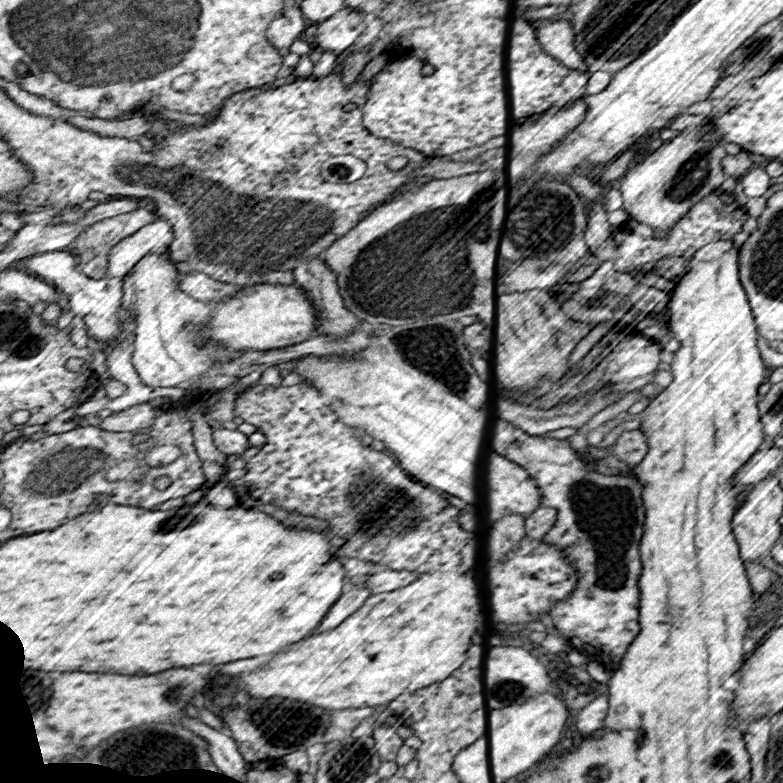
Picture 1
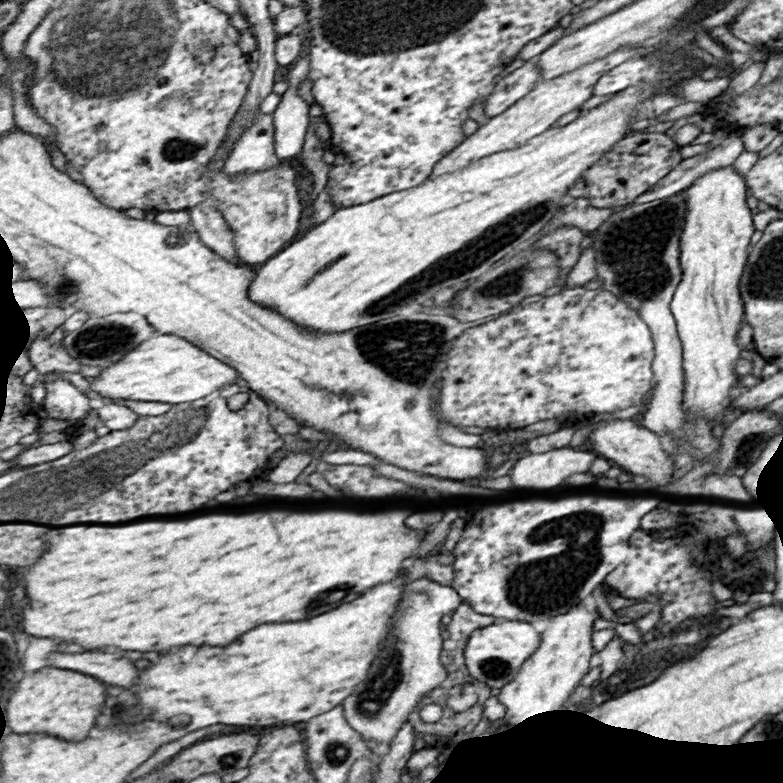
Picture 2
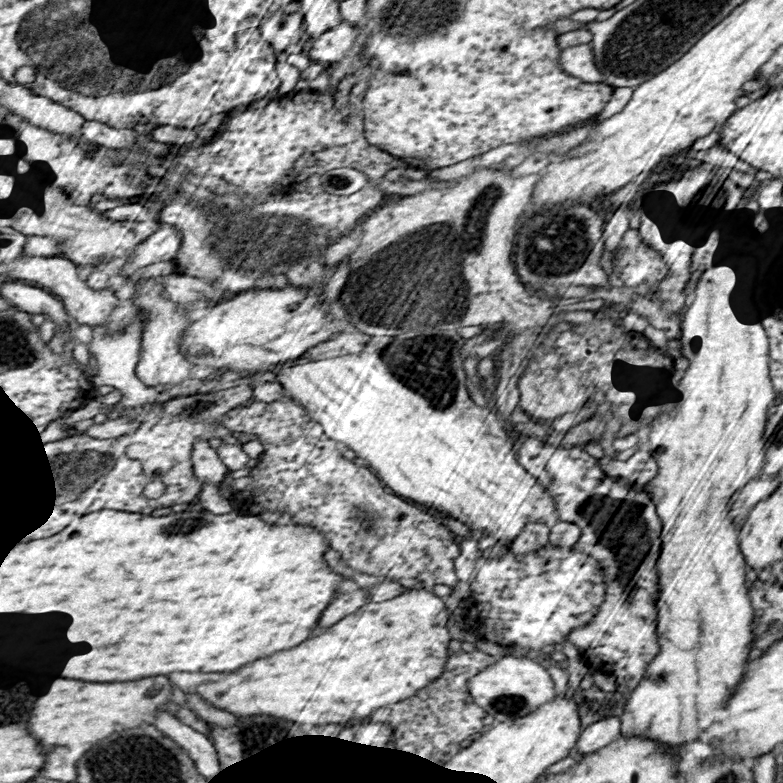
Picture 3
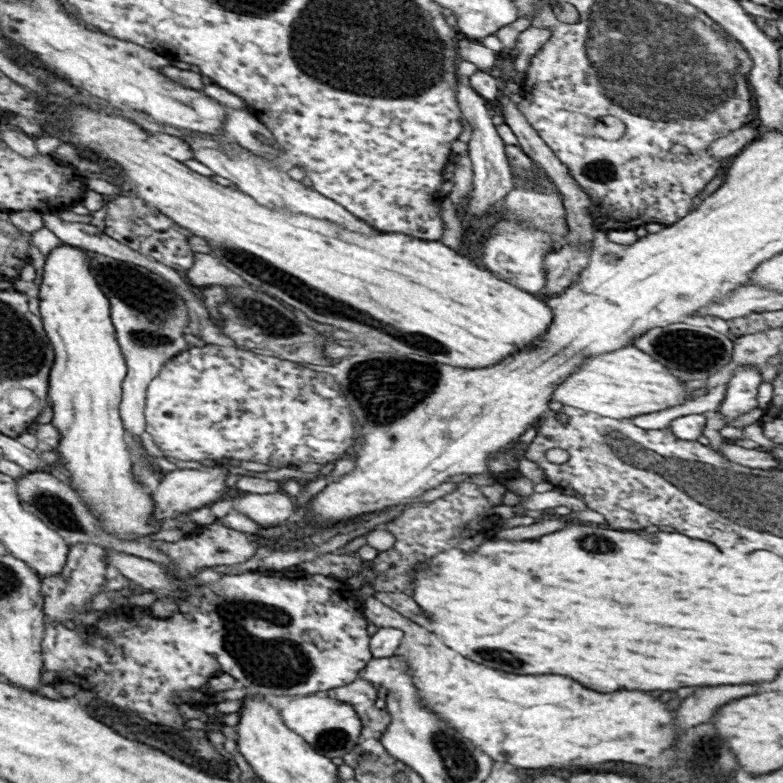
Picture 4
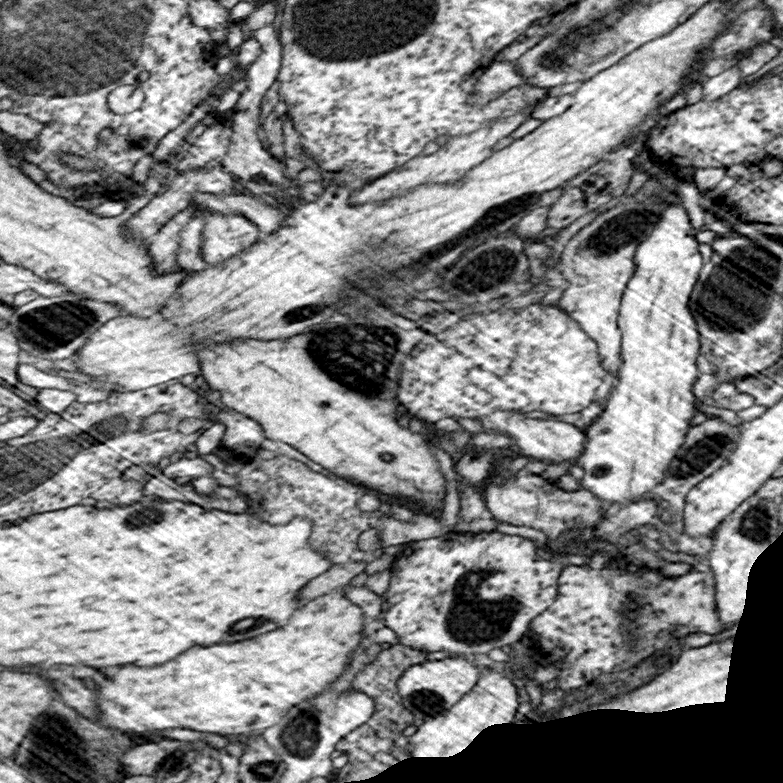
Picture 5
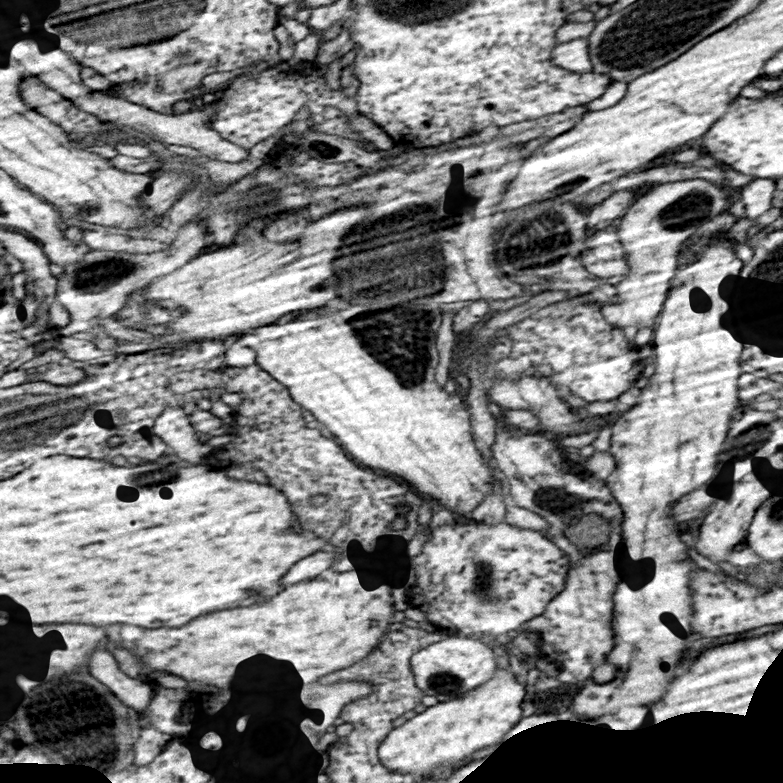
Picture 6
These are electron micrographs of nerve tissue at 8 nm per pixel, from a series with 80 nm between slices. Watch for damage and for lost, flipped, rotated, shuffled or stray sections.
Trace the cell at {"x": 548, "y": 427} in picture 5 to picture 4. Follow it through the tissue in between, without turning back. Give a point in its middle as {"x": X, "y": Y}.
{"x": 184, "y": 490}

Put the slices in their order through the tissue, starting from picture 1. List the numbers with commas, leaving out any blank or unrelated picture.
1, 3, 6, 5, 4, 2

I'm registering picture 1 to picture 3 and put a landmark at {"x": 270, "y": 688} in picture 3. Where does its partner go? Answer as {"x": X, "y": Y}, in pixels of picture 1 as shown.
{"x": 285, "y": 677}

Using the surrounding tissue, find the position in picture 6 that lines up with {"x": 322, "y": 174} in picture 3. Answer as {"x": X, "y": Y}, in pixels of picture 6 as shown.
{"x": 313, "y": 142}

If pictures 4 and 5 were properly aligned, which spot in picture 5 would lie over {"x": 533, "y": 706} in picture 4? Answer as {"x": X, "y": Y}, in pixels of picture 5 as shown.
{"x": 221, "y": 674}

